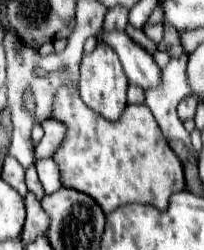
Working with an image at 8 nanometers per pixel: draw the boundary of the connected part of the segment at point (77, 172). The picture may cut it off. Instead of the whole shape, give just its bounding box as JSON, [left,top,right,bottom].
[54,87,184,213]

